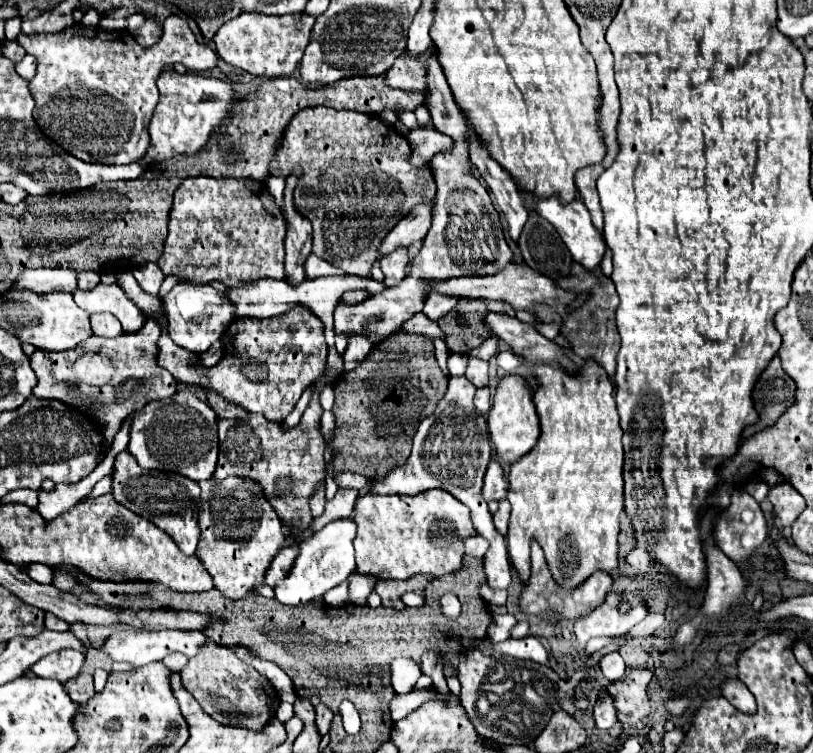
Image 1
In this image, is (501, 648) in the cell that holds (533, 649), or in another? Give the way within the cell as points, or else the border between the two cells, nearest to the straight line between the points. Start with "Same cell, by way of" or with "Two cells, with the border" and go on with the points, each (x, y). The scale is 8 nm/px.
Same cell, by way of (522, 651)

